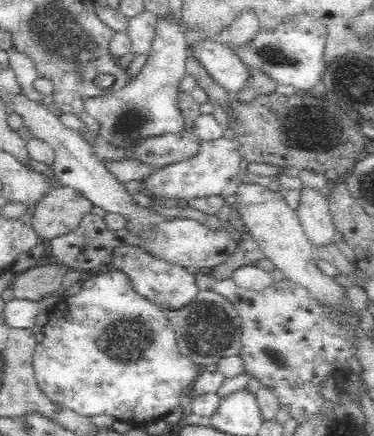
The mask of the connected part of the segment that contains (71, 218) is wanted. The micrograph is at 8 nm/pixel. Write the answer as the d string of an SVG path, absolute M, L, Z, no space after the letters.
M64 186L55 187L37 203L31 228L41 241L71 233L81 219L93 209L93 204L79 191Z

